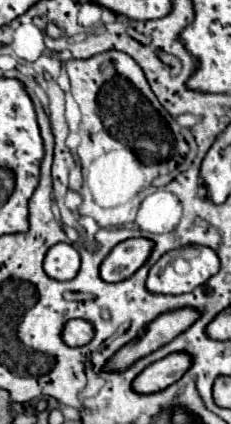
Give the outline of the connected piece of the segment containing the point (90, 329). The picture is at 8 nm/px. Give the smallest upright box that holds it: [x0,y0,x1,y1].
[62,320,94,346]

